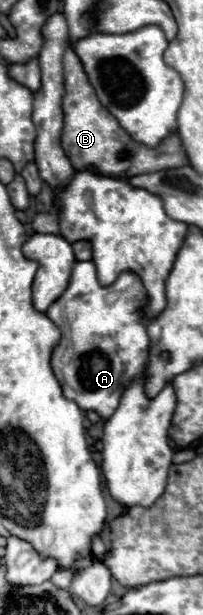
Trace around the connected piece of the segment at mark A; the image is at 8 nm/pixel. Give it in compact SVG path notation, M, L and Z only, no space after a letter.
M77 261L67 291L47 309L47 317L61 329L61 339L51 355L53 373L63 387L63 395L83 411L93 409L109 419L123 391L145 369L149 339L143 307L147 301L139 275L125 271L113 285L105 287L97 279L93 261Z

